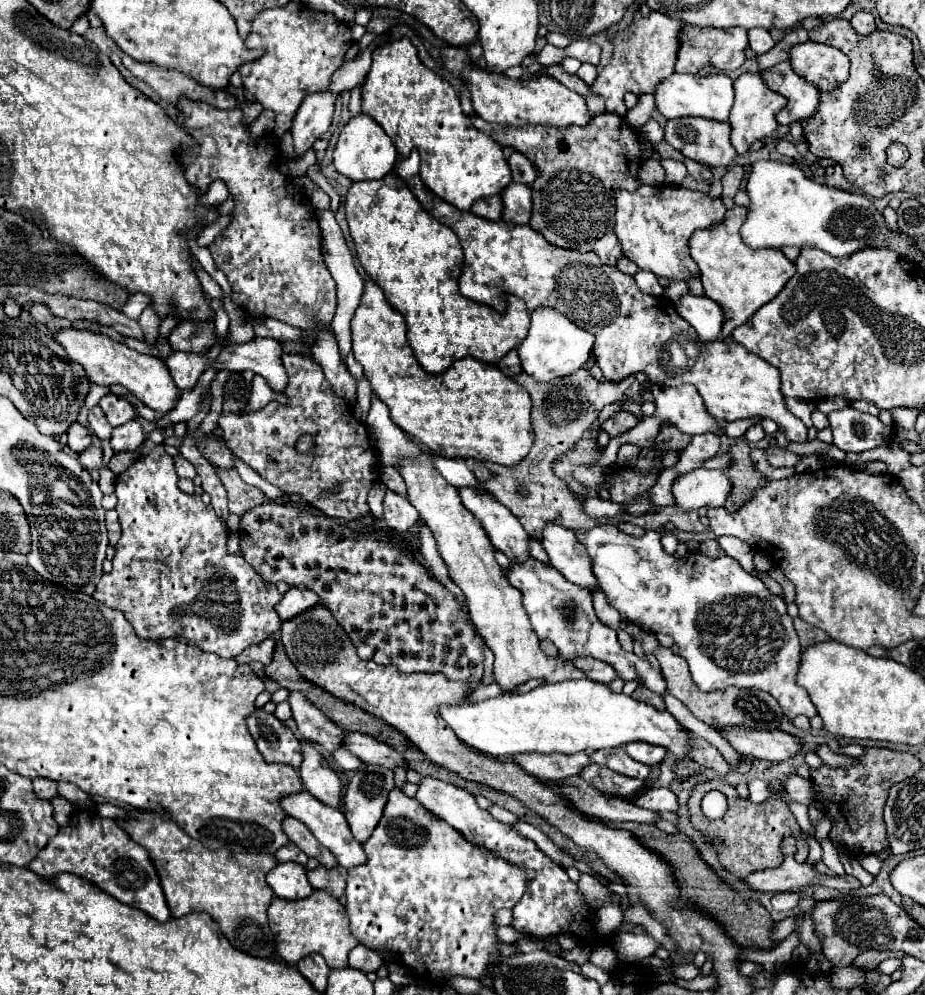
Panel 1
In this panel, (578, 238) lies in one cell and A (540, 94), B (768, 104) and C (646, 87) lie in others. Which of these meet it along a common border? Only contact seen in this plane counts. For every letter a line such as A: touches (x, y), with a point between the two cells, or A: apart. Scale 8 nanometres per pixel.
A: touches (533, 126)
B: apart
C: touches (614, 114)

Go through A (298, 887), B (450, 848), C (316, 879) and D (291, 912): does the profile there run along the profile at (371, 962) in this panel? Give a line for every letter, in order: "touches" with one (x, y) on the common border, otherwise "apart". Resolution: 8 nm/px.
A: apart
B: touches (371, 948)
C: apart
D: touches (349, 953)

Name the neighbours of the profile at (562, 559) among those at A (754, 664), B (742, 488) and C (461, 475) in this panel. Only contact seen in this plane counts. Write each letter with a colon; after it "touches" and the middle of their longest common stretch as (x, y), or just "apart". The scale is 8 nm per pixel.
A: touches (591, 563)
B: apart
C: apart

